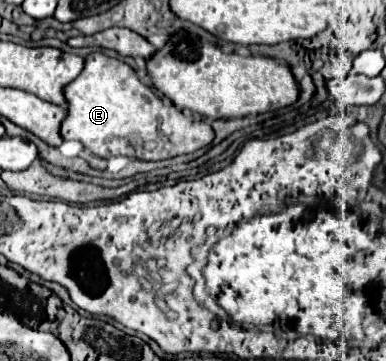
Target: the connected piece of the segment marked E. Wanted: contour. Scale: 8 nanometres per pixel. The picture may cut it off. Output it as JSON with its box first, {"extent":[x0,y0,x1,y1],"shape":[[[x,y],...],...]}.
{"extent":[61,52,215,162],"shape":[[[101,52],[85,58],[83,72],[63,92],[67,98],[67,118],[61,124],[61,136],[81,142],[99,158],[131,156],[147,162],[165,160],[195,152],[215,138],[213,128],[205,120],[193,120],[173,104],[163,102],[137,78],[137,72],[129,64]]]}

